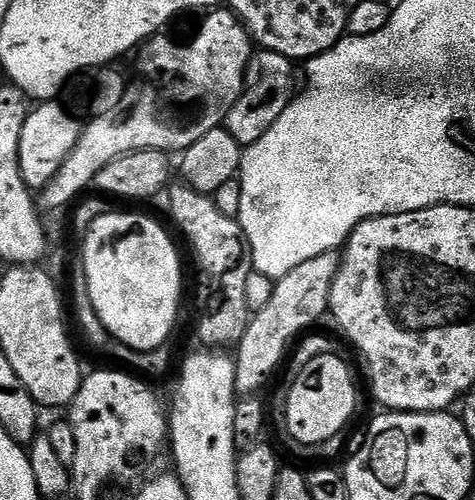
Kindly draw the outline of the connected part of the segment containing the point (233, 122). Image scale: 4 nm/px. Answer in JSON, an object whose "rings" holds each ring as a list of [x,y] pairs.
{"rings":[[[259,49],[251,53],[250,63],[246,65],[246,85],[242,95],[232,104],[226,114],[224,129],[230,133],[243,148],[256,144],[264,132],[278,119],[280,112],[290,103],[296,93],[294,86],[295,63],[271,50]]]}

